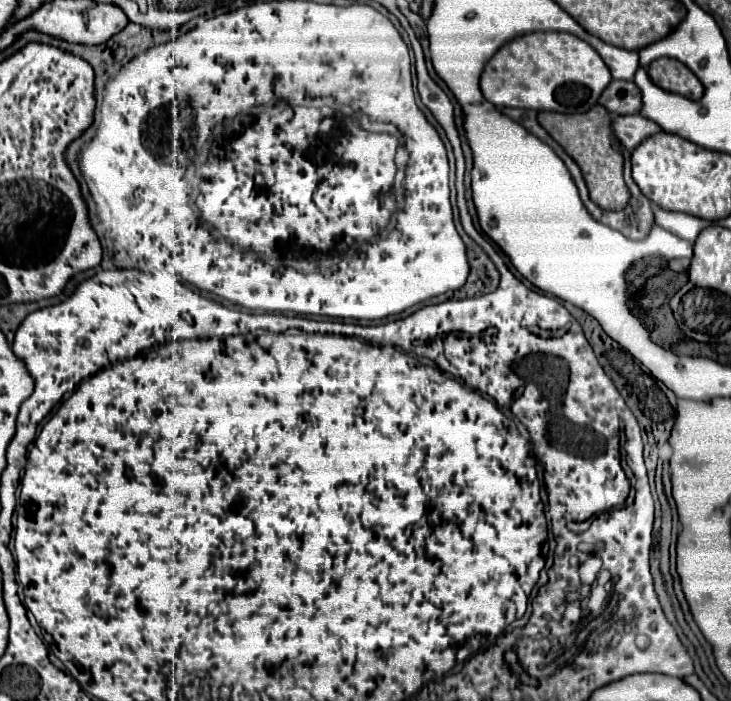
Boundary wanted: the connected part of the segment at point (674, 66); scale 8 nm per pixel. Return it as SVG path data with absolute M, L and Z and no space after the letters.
M666 57L656 59L648 67L648 75L664 91L684 95L692 101L704 95L704 85L698 81L698 77L684 63L676 59L666 59Z

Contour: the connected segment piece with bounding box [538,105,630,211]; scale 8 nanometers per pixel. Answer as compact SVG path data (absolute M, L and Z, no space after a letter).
M594 105L590 111L578 113L578 115L540 111L538 121L580 165L590 191L590 199L600 209L622 211L630 203L630 189L624 183L624 155L618 147L618 139L614 137L614 131L610 129L612 115L606 107Z

